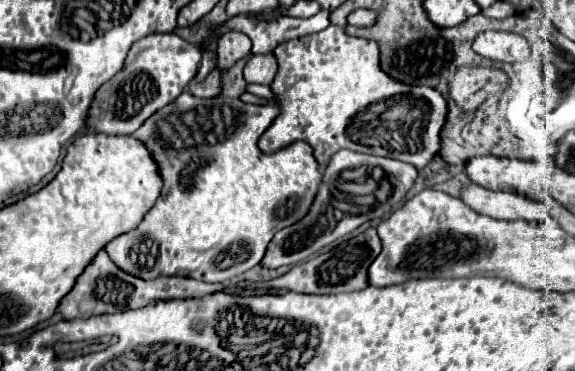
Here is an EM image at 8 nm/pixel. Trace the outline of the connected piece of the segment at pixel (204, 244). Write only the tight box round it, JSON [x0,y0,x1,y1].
[105,91,323,283]

